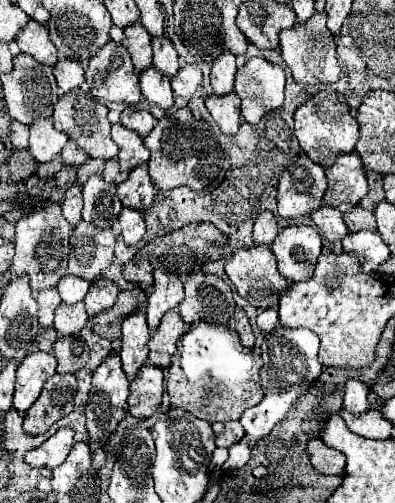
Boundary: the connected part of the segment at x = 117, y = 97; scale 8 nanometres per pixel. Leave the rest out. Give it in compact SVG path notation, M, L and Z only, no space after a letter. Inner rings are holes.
M112 40L90 58L86 84L90 86L92 96L100 100L136 104L142 98L138 74L134 72L128 50Z

